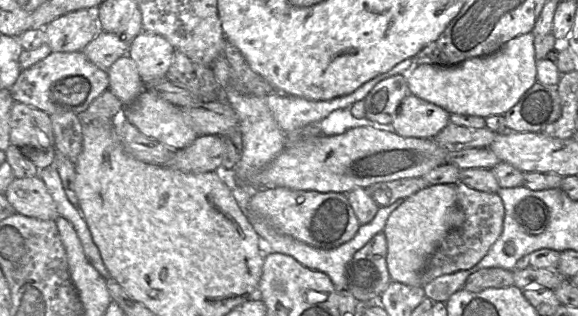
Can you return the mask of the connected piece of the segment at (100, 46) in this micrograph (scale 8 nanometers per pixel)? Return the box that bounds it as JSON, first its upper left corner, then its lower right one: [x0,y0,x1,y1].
[82,31,130,71]

